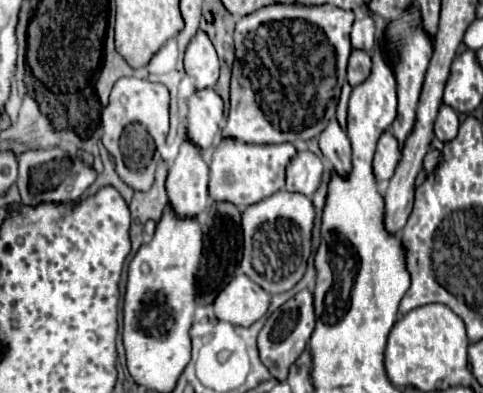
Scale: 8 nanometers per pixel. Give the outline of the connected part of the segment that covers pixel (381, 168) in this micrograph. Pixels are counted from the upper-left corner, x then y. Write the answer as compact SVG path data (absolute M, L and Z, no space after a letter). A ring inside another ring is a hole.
M384 133L378 141L374 161L372 161L376 181L378 183L388 181L394 175L394 171L398 167L398 161L400 161L400 147L390 133Z

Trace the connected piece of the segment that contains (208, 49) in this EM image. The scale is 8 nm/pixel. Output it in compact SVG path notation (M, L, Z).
M198 31L198 35L192 39L192 43L186 49L184 69L194 79L196 89L214 89L218 83L218 57L216 57L216 51L214 51L210 39L202 31Z

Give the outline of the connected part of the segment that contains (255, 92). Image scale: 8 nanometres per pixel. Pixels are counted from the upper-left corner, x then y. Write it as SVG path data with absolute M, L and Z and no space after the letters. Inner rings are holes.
M262 7L236 23L236 59L230 81L230 111L222 129L222 139L236 139L252 145L274 145L310 141L318 137L336 117L340 89L346 83L346 63L352 51L350 27L352 11L336 7Z

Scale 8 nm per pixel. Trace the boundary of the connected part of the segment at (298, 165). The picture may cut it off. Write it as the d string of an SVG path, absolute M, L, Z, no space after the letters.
M298 151L286 171L286 191L312 197L322 183L322 161L310 151Z

